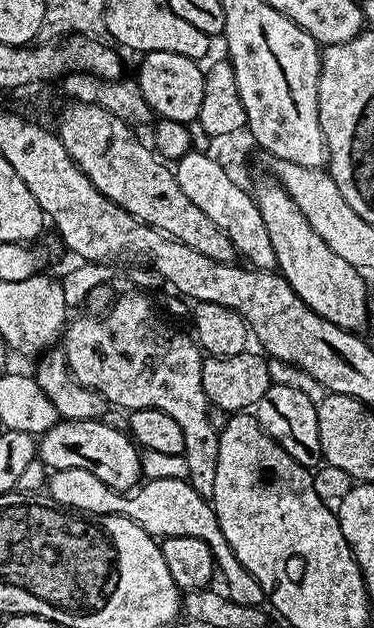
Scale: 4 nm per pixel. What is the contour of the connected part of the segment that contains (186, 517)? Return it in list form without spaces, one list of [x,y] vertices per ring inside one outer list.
[[[64,468],[51,472],[49,476],[49,493],[47,493],[49,498],[66,509],[74,509],[80,513],[116,514],[130,517],[156,539],[184,536],[201,538],[214,554],[217,572],[219,576],[222,575],[226,583],[224,587],[227,596],[244,606],[261,606],[265,602],[266,594],[263,588],[260,587],[255,577],[239,563],[235,553],[228,546],[227,540],[224,539],[213,506],[195,491],[189,481],[180,479],[146,481],[141,486],[142,491],[137,490],[132,494],[126,494],[108,487],[90,471]]]

